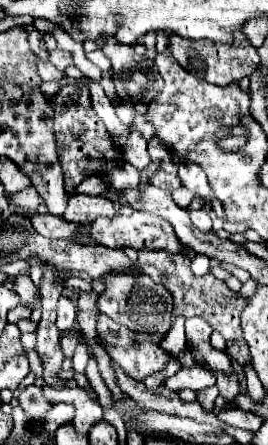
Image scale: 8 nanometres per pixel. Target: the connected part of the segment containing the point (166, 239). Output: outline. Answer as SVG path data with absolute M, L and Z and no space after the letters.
M134 211L132 215L116 215L114 219L106 219L100 217L96 221L90 223L88 233L94 237L94 241L98 245L104 245L108 249L124 249L124 247L132 247L136 251L140 249L148 249L148 251L158 251L164 249L168 253L180 253L182 251L182 243L176 239L176 233L172 229L172 225L162 219L156 217L154 213L142 213L142 211Z

